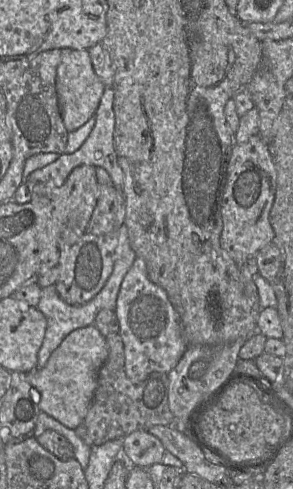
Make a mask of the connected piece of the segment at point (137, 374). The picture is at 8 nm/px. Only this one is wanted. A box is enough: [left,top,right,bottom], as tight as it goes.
[115,257,187,383]

